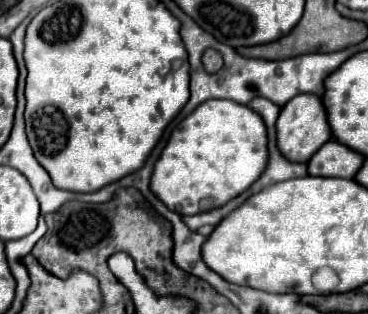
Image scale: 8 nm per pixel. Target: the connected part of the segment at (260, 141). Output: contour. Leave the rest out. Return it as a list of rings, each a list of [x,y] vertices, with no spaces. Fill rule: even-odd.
[[[207,100],[199,104],[179,126],[171,132],[161,156],[157,158],[151,174],[151,192],[173,212],[199,214],[227,204],[231,198],[245,192],[265,170],[267,164],[267,130],[259,122],[259,114],[247,106],[231,100]]]

